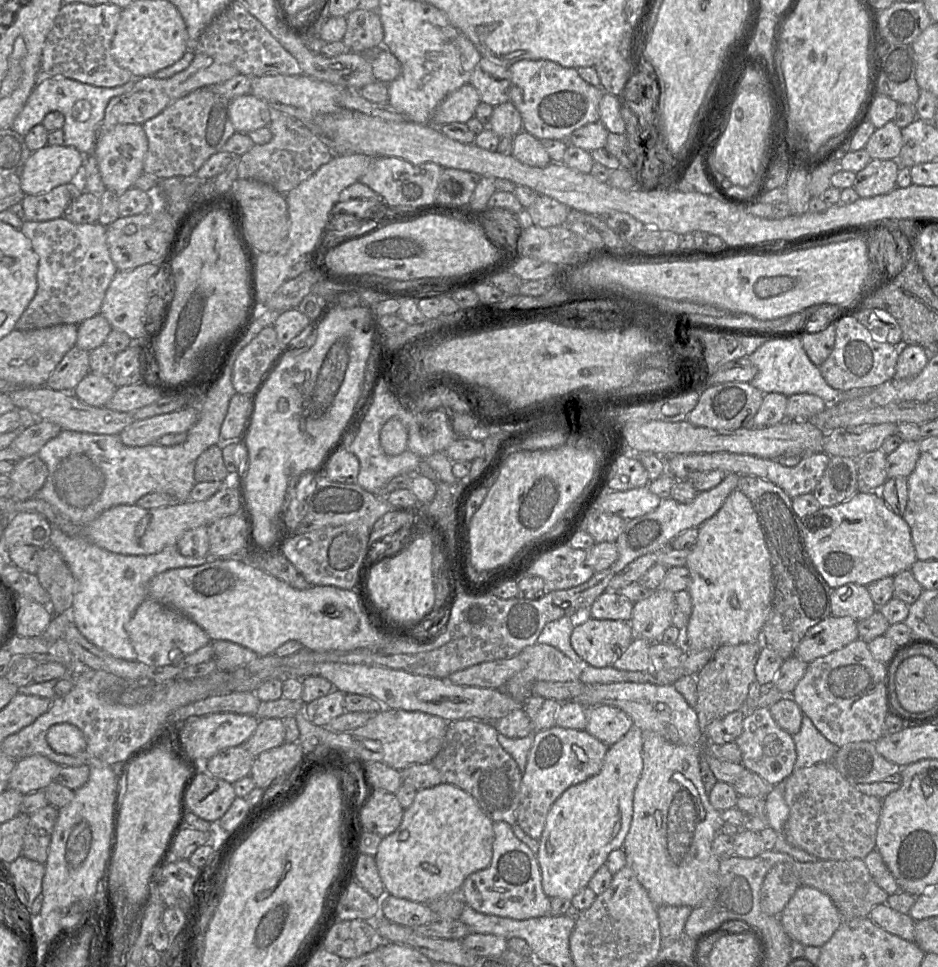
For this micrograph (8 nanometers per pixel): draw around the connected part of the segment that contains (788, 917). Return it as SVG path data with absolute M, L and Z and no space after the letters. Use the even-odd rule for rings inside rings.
M800 886L780 914L780 922L792 941L821 948L842 924L843 918L828 895L809 886Z

